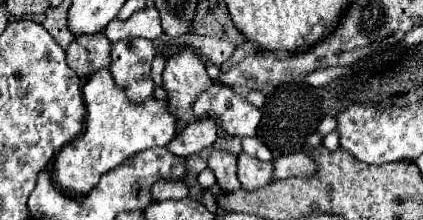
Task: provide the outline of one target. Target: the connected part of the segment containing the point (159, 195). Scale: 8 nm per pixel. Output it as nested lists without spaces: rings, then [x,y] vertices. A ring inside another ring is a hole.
[[[160,181],[156,183],[156,187],[152,187],[152,201],[164,201],[164,199],[182,199],[184,195],[190,193],[188,185],[184,181],[180,183],[168,183],[168,181]]]

